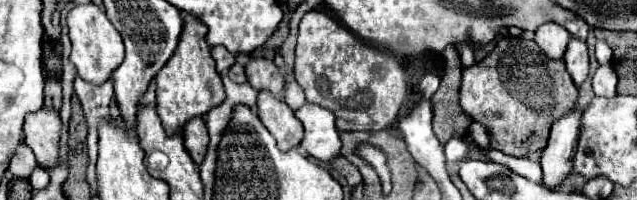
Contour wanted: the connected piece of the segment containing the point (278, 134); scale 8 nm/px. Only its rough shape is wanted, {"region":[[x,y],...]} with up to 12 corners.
{"region":[[265,90],[257,116],[275,136],[279,150],[299,146],[303,124],[281,98]]}

